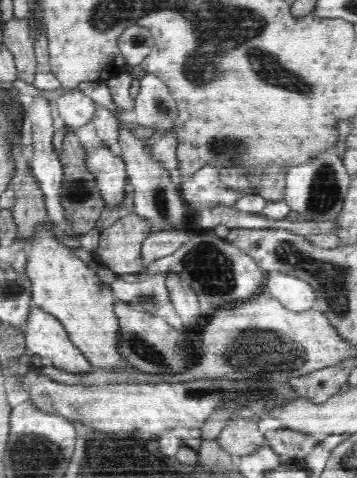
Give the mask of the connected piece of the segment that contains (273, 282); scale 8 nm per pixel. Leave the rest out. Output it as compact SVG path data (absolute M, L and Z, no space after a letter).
M287 273L266 274L264 291L291 310L307 310L315 305L315 291L312 286Z

